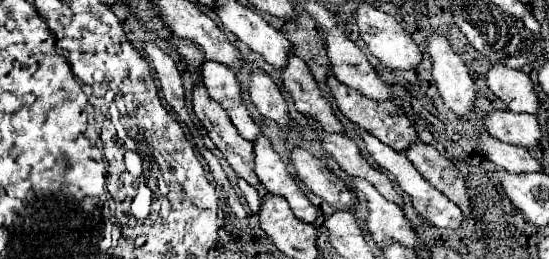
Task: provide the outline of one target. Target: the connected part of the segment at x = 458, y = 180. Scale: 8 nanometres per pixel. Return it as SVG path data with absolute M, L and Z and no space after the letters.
M424 142L410 146L406 150L406 158L434 188L438 188L444 196L458 204L466 216L470 216L472 206L464 188L464 176L450 160L446 160L434 146L428 146Z

